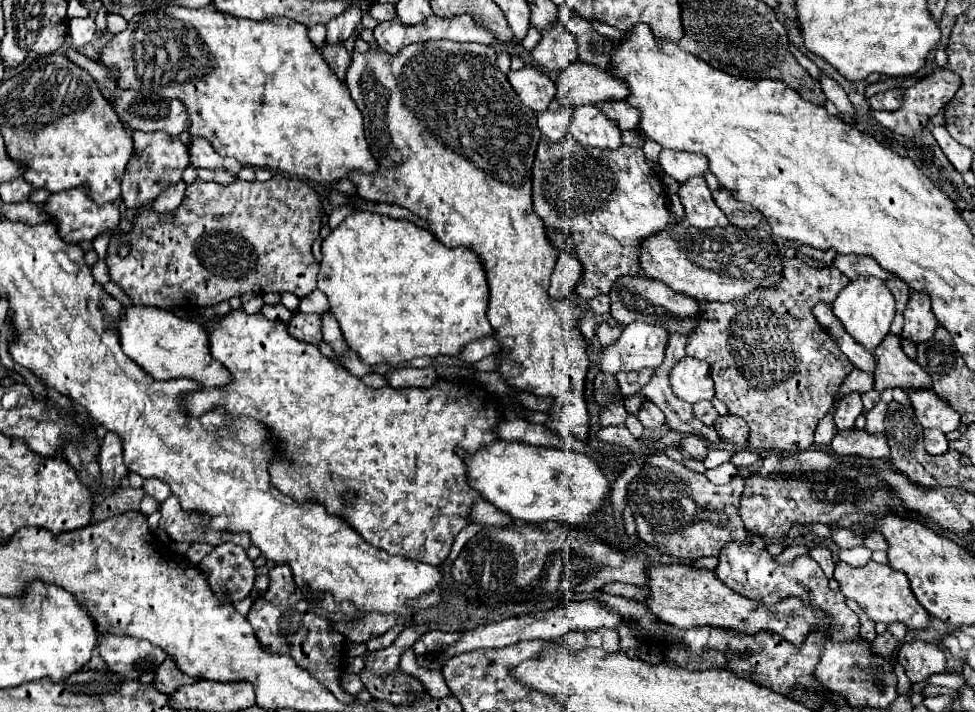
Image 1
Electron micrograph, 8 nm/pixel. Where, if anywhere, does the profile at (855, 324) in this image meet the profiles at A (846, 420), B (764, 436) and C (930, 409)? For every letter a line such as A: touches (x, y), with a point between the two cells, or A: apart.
A: apart
B: touches (840, 291)
C: apart

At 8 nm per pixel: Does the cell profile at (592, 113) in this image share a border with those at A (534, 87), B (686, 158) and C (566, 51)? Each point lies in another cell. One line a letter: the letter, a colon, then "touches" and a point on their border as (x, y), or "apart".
A: apart
B: apart
C: apart

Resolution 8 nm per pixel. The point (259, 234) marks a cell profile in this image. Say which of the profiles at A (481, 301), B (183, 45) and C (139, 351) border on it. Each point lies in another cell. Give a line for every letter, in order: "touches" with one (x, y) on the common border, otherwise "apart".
A: touches (317, 275)
B: touches (291, 176)
C: touches (151, 305)

